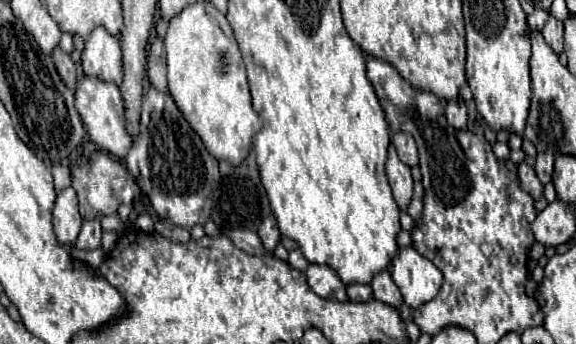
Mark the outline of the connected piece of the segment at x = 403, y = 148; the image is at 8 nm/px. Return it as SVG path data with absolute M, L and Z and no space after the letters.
M398 132L398 134L392 134L392 142L400 154L400 160L406 162L408 166L416 166L418 164L418 152L416 152L416 144L414 144L414 138L406 132Z

